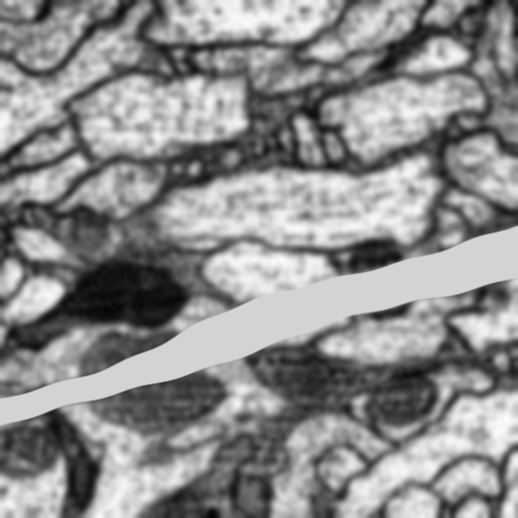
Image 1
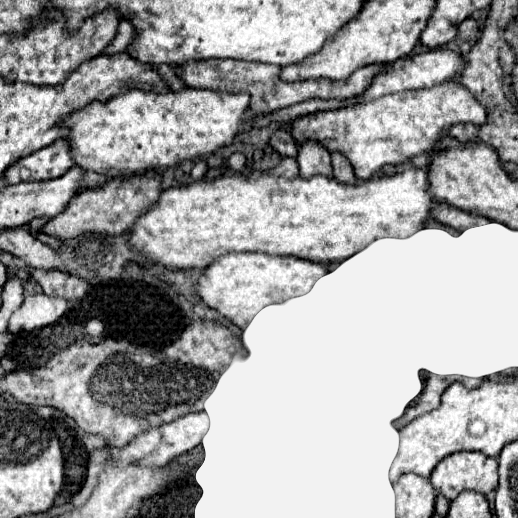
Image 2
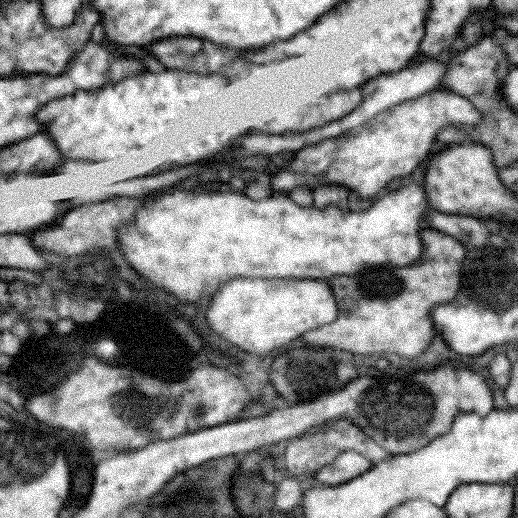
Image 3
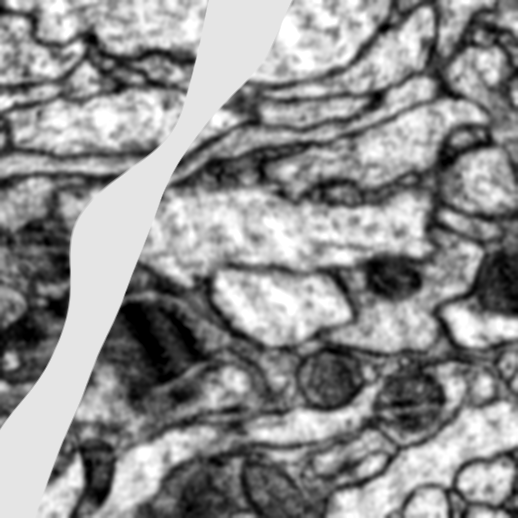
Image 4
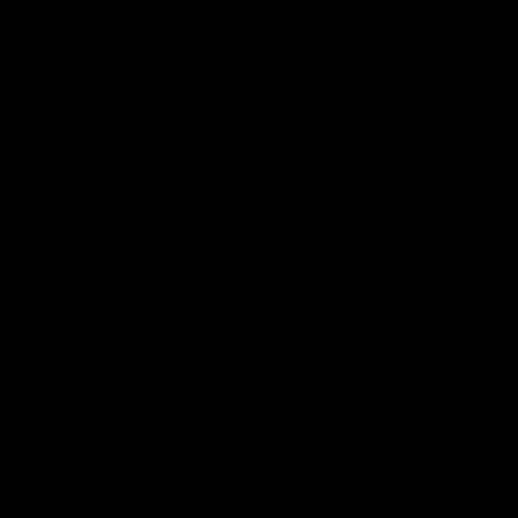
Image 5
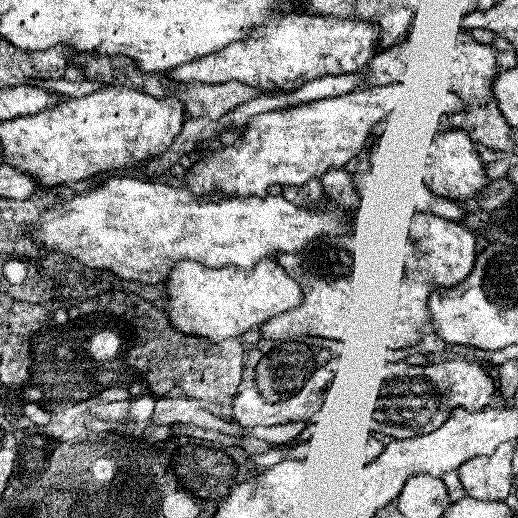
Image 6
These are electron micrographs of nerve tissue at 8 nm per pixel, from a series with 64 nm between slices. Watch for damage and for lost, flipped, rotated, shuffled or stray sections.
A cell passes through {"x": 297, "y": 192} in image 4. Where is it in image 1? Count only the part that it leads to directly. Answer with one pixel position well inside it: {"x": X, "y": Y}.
{"x": 403, "y": 113}

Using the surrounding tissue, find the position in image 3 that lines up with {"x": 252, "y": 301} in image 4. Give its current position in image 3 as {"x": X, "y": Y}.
{"x": 240, "y": 315}

